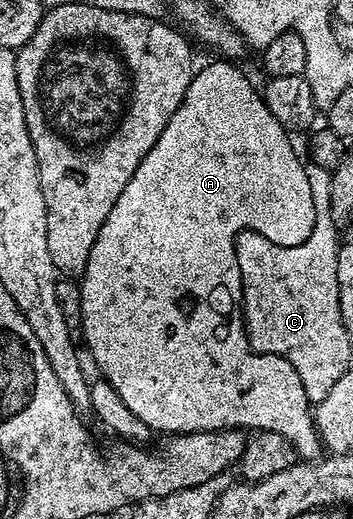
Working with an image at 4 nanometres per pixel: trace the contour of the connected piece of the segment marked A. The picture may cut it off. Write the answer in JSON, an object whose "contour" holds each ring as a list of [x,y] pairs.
{"contour":[[[219,62],[219,64],[207,64],[207,65],[205,65],[205,66],[204,66],[204,68],[203,68],[203,69],[201,69],[201,70],[200,70],[200,72],[199,72],[199,69],[198,69],[198,71],[196,71],[196,72],[195,72],[195,73],[194,73],[194,75],[192,75],[192,77],[191,77],[191,85],[190,85],[190,86],[189,86],[189,90],[188,90],[188,91],[187,91],[187,93],[186,93],[186,94],[185,94],[185,98],[184,98],[184,99],[183,99],[183,101],[182,101],[182,102],[181,102],[181,106],[180,106],[180,107],[179,107],[179,109],[177,109],[177,110],[176,110],[176,112],[175,112],[175,113],[174,113],[174,114],[173,114],[173,118],[169,118],[169,126],[165,126],[165,130],[161,130],[161,138],[157,138],[157,142],[156,142],[156,143],[155,143],[155,145],[154,145],[154,146],[153,146],[153,150],[149,150],[149,154],[145,154],[145,158],[144,158],[144,159],[143,159],[143,161],[142,161],[142,162],[141,162],[141,166],[137,166],[137,170],[136,170],[136,171],[135,171],[135,173],[134,173],[134,174],[133,174],[133,178],[129,178],[129,186],[125,186],[125,190],[121,190],[121,198],[117,198],[117,206],[113,206],[113,210],[109,210],[109,218],[105,218],[105,226],[101,226],[101,230],[100,230],[100,231],[99,231],[99,233],[98,233],[98,234],[97,234],[97,242],[93,242],[93,250],[92,250],[92,251],[91,251],[91,253],[90,253],[90,254],[89,254],[89,262],[88,262],[88,263],[87,263],[87,270],[86,270],[86,272],[84,272],[84,273],[83,273],[83,275],[82,275],[82,277],[81,277],[81,283],[83,283],[83,293],[81,293],[81,294],[80,294],[80,296],[79,296],[79,312],[80,312],[80,314],[81,314],[81,315],[83,315],[83,336],[84,336],[84,338],[85,338],[85,339],[87,339],[87,348],[88,348],[88,350],[89,350],[89,351],[91,351],[91,356],[92,356],[92,358],[93,358],[93,359],[95,359],[95,364],[96,364],[96,366],[97,366],[97,367],[99,367],[99,368],[100,368],[100,370],[101,370],[101,371],[103,371],[103,372],[100,372],[100,373],[101,373],[101,376],[102,376],[102,379],[104,379],[104,380],[107,380],[107,381],[108,381],[108,383],[110,383],[110,384],[111,384],[111,385],[112,385],[112,386],[113,386],[113,389],[114,389],[114,390],[116,390],[116,392],[117,392],[117,394],[119,394],[119,395],[120,395],[120,398],[121,398],[121,401],[122,401],[122,402],[123,402],[123,403],[124,403],[124,404],[125,404],[125,406],[127,406],[127,407],[128,407],[128,408],[129,408],[129,410],[131,410],[131,411],[132,411],[132,412],[133,412],[133,414],[135,414],[135,415],[136,415],[136,418],[137,418],[137,420],[138,420],[138,423],[139,423],[139,424],[140,424],[140,425],[143,425],[143,426],[145,426],[145,424],[148,424],[148,426],[149,426],[149,427],[151,427],[151,428],[156,428],[156,430],[157,430],[157,431],[159,431],[159,432],[163,432],[163,433],[162,433],[162,434],[178,434],[178,433],[180,433],[180,432],[213,432],[213,431],[221,431],[221,430],[223,430],[223,429],[240,429],[240,430],[248,430],[248,429],[247,429],[247,428],[251,428],[251,429],[250,429],[250,430],[258,430],[258,431],[260,431],[260,432],[265,432],[265,431],[273,431],[273,432],[276,432],[276,433],[277,433],[277,434],[281,434],[281,436],[283,436],[283,438],[285,438],[285,439],[287,439],[287,440],[288,440],[288,441],[289,441],[289,443],[291,443],[291,444],[293,444],[293,445],[296,445],[296,447],[295,447],[295,452],[296,452],[296,454],[297,454],[297,456],[298,456],[298,459],[299,459],[299,460],[300,460],[300,461],[303,461],[303,462],[305,462],[305,461],[308,461],[308,460],[309,460],[309,459],[310,459],[310,456],[309,456],[309,454],[308,454],[308,452],[307,452],[307,451],[305,451],[305,450],[304,450],[304,448],[303,448],[303,447],[302,447],[302,444],[311,444],[311,443],[313,443],[313,442],[314,442],[314,443],[316,443],[316,440],[317,440],[317,439],[318,439],[318,437],[319,437],[319,432],[318,432],[318,430],[317,430],[317,429],[316,429],[316,428],[315,428],[315,422],[314,422],[314,419],[311,419],[311,418],[309,418],[309,401],[308,401],[308,398],[307,398],[307,395],[306,395],[306,394],[305,394],[305,386],[301,386],[301,378],[300,378],[300,377],[299,377],[299,375],[298,375],[298,374],[297,374],[297,370],[293,370],[293,366],[289,366],[289,362],[288,362],[288,361],[287,361],[287,360],[286,360],[286,359],[285,359],[285,358],[281,358],[281,357],[280,357],[280,356],[265,356],[265,355],[262,355],[262,354],[257,354],[257,353],[255,353],[255,351],[253,351],[253,350],[252,350],[252,349],[251,349],[251,343],[250,343],[250,342],[249,342],[249,341],[247,341],[247,329],[246,329],[246,327],[245,327],[245,321],[244,321],[244,319],[243,319],[243,279],[242,279],[242,278],[241,278],[241,270],[240,270],[240,269],[239,269],[239,267],[238,267],[238,266],[237,266],[237,254],[236,254],[236,253],[235,253],[235,238],[236,238],[236,236],[238,236],[238,235],[240,235],[240,233],[242,233],[242,232],[243,232],[243,231],[244,231],[244,230],[251,230],[251,229],[247,229],[247,228],[259,228],[259,232],[260,232],[260,234],[261,234],[261,235],[263,235],[263,236],[275,236],[275,237],[271,237],[271,238],[274,238],[274,239],[275,239],[275,240],[276,240],[276,241],[279,241],[279,242],[287,242],[287,241],[290,241],[290,240],[292,240],[292,243],[294,243],[294,244],[300,244],[300,242],[302,242],[302,241],[303,241],[303,237],[304,237],[304,236],[306,236],[306,235],[307,235],[307,233],[308,233],[308,231],[309,231],[309,229],[310,229],[310,227],[311,227],[311,225],[312,225],[312,223],[313,223],[313,221],[314,221],[314,219],[315,219],[315,215],[316,215],[316,213],[317,213],[317,203],[316,203],[316,204],[315,204],[315,196],[314,196],[314,194],[313,194],[313,193],[311,193],[311,180],[310,180],[310,178],[309,178],[309,177],[307,177],[307,172],[306,172],[306,170],[305,170],[305,169],[303,169],[303,164],[302,164],[302,162],[301,162],[301,161],[299,161],[299,156],[298,156],[298,154],[297,154],[297,153],[295,153],[295,148],[294,148],[294,146],[293,146],[293,145],[291,145],[291,140],[292,140],[292,137],[291,137],[291,136],[290,136],[290,135],[289,135],[289,134],[288,134],[288,132],[287,132],[287,131],[285,131],[285,130],[284,130],[284,128],[283,128],[283,127],[282,127],[282,126],[281,126],[281,122],[277,122],[277,118],[273,118],[273,114],[269,114],[269,110],[268,110],[268,109],[267,109],[267,107],[266,107],[266,106],[265,106],[265,102],[264,102],[264,101],[263,101],[263,97],[262,97],[262,95],[260,95],[260,93],[259,93],[259,92],[258,92],[258,91],[257,91],[257,88],[254,88],[254,86],[253,86],[253,85],[251,85],[251,84],[250,84],[250,82],[249,82],[249,80],[250,80],[250,79],[249,79],[249,76],[248,76],[248,73],[247,73],[247,72],[246,72],[246,71],[243,71],[243,73],[242,73],[242,74],[241,74],[241,75],[240,75],[240,76],[237,76],[237,74],[229,74],[229,62]]]}

